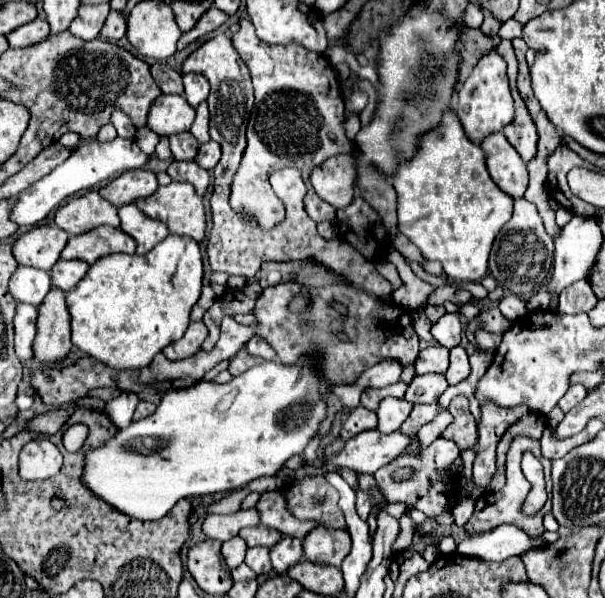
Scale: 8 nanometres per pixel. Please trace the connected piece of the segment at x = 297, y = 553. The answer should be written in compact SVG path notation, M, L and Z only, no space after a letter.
M282 537L272 549L270 549L270 561L274 571L284 573L288 567L304 559L304 549L302 549L302 539L296 537Z

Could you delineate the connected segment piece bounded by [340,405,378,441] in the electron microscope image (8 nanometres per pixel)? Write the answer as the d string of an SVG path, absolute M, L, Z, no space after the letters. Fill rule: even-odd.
M360 405L360 407L356 407L356 409L346 417L346 421L342 423L340 437L346 441L346 439L350 439L350 437L354 437L354 435L358 435L358 433L362 433L362 431L366 431L366 429L374 429L376 423L378 423L376 413L374 413L374 411L368 411L366 407Z

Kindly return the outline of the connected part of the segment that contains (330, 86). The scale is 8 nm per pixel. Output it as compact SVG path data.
M248 19L240 21L240 31L232 35L232 45L238 51L240 59L248 65L256 103L252 109L252 117L248 121L246 139L248 145L240 159L240 167L234 173L232 187L230 187L230 207L244 219L256 223L260 229L270 229L285 217L285 208L282 201L274 194L269 183L269 177L284 165L296 165L302 169L304 179L310 181L312 169L322 165L328 157L344 151L352 151L352 141L346 137L344 131L344 101L340 95L340 83L336 79L334 69L330 71L328 59L322 53L312 53L300 49L300 45L268 45L260 41L252 29Z

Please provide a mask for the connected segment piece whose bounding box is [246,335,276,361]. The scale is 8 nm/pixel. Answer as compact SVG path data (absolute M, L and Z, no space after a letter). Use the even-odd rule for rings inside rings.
M258 335L256 337L252 337L248 343L246 343L246 347L248 347L248 353L252 353L252 355L258 355L258 357L262 357L262 359L274 359L276 357L276 351L264 341L264 339L260 339Z

